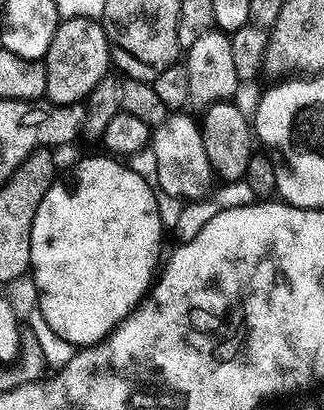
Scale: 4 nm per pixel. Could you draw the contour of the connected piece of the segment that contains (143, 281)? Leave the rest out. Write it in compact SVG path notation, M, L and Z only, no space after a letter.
M101 156L76 162L63 181L55 179L50 184L36 207L30 232L30 269L38 288L37 312L55 333L75 347L97 345L135 309L149 294L163 256L164 228L155 186L119 158Z

